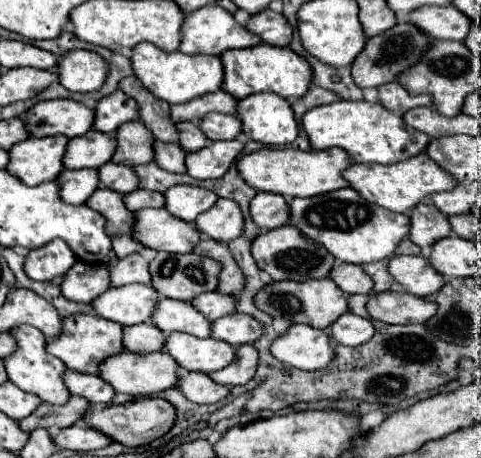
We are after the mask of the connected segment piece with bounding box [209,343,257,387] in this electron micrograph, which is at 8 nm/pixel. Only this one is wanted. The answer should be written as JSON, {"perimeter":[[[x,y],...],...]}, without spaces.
{"perimeter":[[[247,343],[237,347],[235,359],[227,367],[213,371],[209,377],[219,385],[235,387],[235,385],[245,385],[255,375],[255,369],[257,369],[257,351]]]}

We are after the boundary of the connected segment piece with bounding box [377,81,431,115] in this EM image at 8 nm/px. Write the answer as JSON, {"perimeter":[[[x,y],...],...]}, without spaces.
{"perimeter":[[[395,81],[377,87],[377,91],[379,91],[379,105],[383,105],[385,109],[389,109],[395,115],[401,115],[401,113],[405,113],[407,109],[413,109],[413,107],[431,105],[431,97],[429,95],[409,95]]]}

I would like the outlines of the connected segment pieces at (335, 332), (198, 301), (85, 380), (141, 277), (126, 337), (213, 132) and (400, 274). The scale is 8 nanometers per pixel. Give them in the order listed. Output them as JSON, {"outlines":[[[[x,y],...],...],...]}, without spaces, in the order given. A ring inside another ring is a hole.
{"outlines":[[[[353,313],[341,315],[329,327],[329,337],[339,345],[349,345],[349,347],[357,347],[357,345],[367,343],[373,337],[373,333],[375,333],[373,323],[367,321],[365,317],[353,315]]],[[[217,291],[201,293],[199,297],[193,297],[191,305],[195,305],[195,309],[199,309],[199,313],[203,313],[209,321],[215,321],[215,319],[235,311],[233,295],[223,295]]],[[[67,371],[67,373],[63,373],[63,383],[67,385],[67,391],[71,395],[85,397],[93,405],[97,405],[97,403],[109,405],[115,395],[113,387],[109,383],[105,383],[103,379],[99,379],[97,375]]],[[[131,253],[123,259],[117,259],[115,265],[109,265],[109,279],[113,287],[129,285],[129,283],[151,283],[151,275],[147,269],[147,261],[139,253]]],[[[151,323],[123,327],[123,345],[131,353],[147,355],[147,353],[161,351],[163,341],[165,341],[165,335],[159,329],[155,329],[155,325]]],[[[207,113],[207,117],[201,119],[199,129],[203,129],[205,137],[211,141],[235,139],[241,133],[241,125],[235,115],[219,115],[219,113]]],[[[391,257],[387,271],[395,279],[395,283],[403,287],[403,291],[415,297],[427,297],[443,287],[443,277],[431,269],[425,257]]]]}

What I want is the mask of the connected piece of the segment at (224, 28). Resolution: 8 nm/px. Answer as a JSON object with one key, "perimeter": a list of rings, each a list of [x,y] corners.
{"perimeter":[[[207,5],[207,7],[201,7],[199,11],[193,11],[191,15],[185,15],[185,21],[181,25],[179,51],[185,55],[197,55],[197,53],[221,55],[223,51],[229,51],[229,49],[245,49],[253,45],[259,45],[259,37],[249,33],[243,25],[235,23],[233,15],[219,5]]]}

